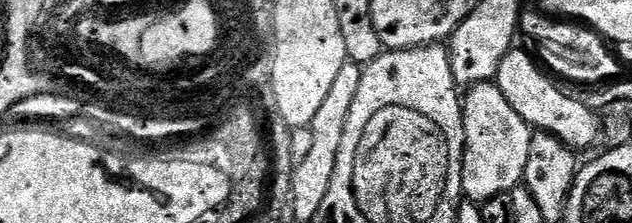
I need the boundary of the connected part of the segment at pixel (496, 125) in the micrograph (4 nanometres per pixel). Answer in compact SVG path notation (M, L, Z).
M496 83L474 85L467 88L462 101L462 126L464 127L464 148L462 150L462 184L463 198L474 203L490 201L501 193L509 194L511 190L519 188L523 184L525 175L525 163L530 153L530 140L532 130L522 117L512 111L512 107L500 91Z

